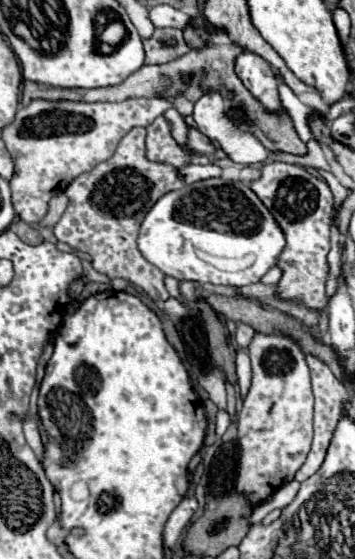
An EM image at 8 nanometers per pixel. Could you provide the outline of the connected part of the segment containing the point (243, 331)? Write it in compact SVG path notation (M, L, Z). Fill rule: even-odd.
M238 323L238 329L236 329L236 341L238 341L238 345L240 345L242 349L248 347L248 343L250 343L252 337L254 337L254 329L252 329L250 325L246 325L246 323Z

